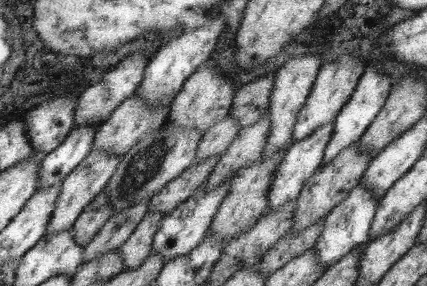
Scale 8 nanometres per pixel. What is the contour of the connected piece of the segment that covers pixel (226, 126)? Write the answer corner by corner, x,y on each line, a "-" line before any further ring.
228,115
216,127
212,127
209,131
203,133
196,150
195,162
206,160
208,156
221,154
235,140
238,135
239,127
237,121

